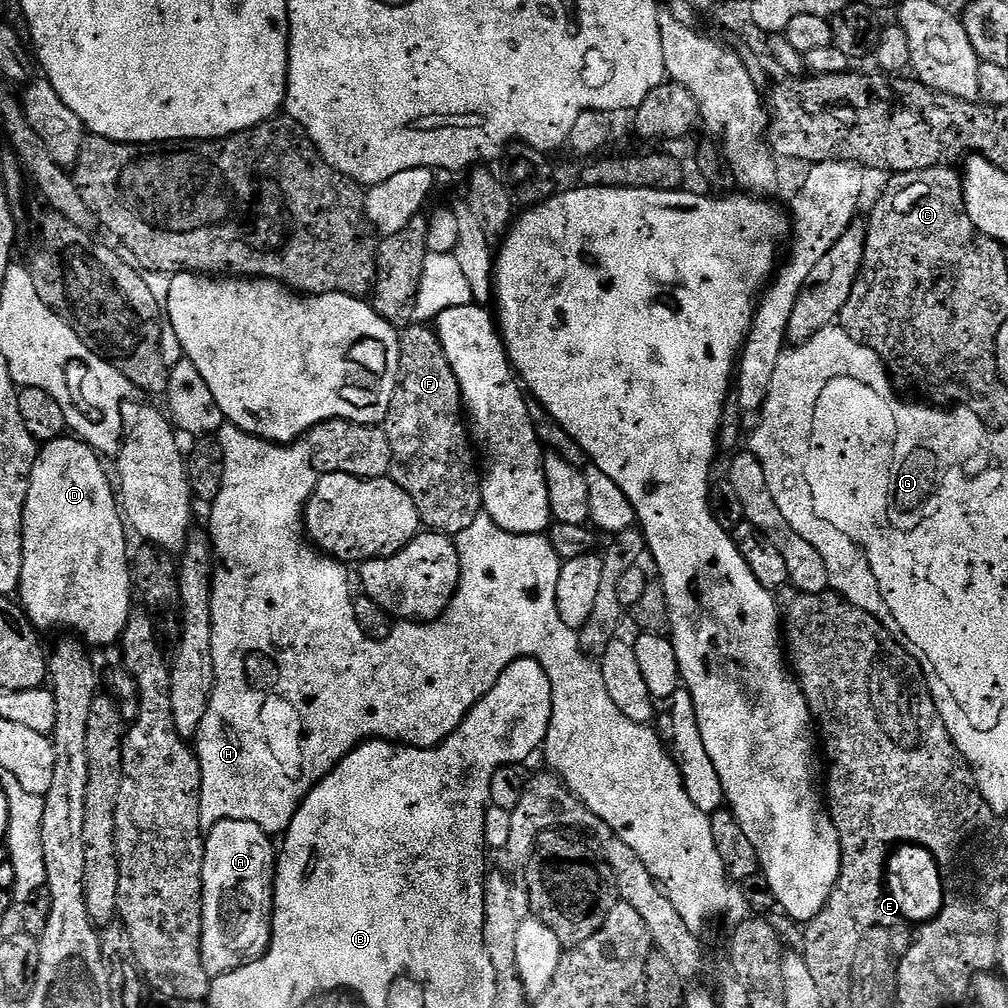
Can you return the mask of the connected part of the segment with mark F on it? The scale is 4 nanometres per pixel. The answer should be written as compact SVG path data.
M416 322L403 329L400 337L400 378L388 419L383 421L382 427L392 451L394 467L390 473L391 479L400 484L410 498L414 498L420 523L425 529L455 538L462 530L466 530L466 526L470 526L470 522L479 518L484 502L482 472L476 469L477 453L466 423L464 397L460 395L458 378L442 350L442 342L427 323Z

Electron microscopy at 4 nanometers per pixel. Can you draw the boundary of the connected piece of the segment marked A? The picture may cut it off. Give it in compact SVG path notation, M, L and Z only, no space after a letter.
M223 820L212 828L207 829L204 838L204 861L202 862L202 970L206 970L209 978L215 978L238 970L248 963L253 955L252 947L256 940L236 920L224 917L224 907L231 896L240 896L240 900L248 908L260 908L271 905L273 892L276 887L276 862L278 859L277 845L272 845L273 837L263 832L254 822L238 822L237 820Z

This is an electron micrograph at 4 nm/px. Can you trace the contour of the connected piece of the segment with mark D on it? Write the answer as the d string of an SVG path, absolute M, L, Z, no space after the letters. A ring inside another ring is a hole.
M61 438L47 441L37 451L34 470L30 474L30 490L26 494L26 506L24 507L24 517L22 518L22 578L18 589L18 603L24 609L24 615L29 622L38 630L44 628L69 628L69 633L82 638L83 643L88 646L92 644L112 644L115 645L124 632L124 627L128 625L128 618L134 611L132 596L134 597L134 585L132 582L132 570L130 567L130 548L128 552L128 536L126 531L126 520L122 515L121 505L118 503L118 492L108 481L108 476L104 473L101 457L96 449L84 443L79 438Z

